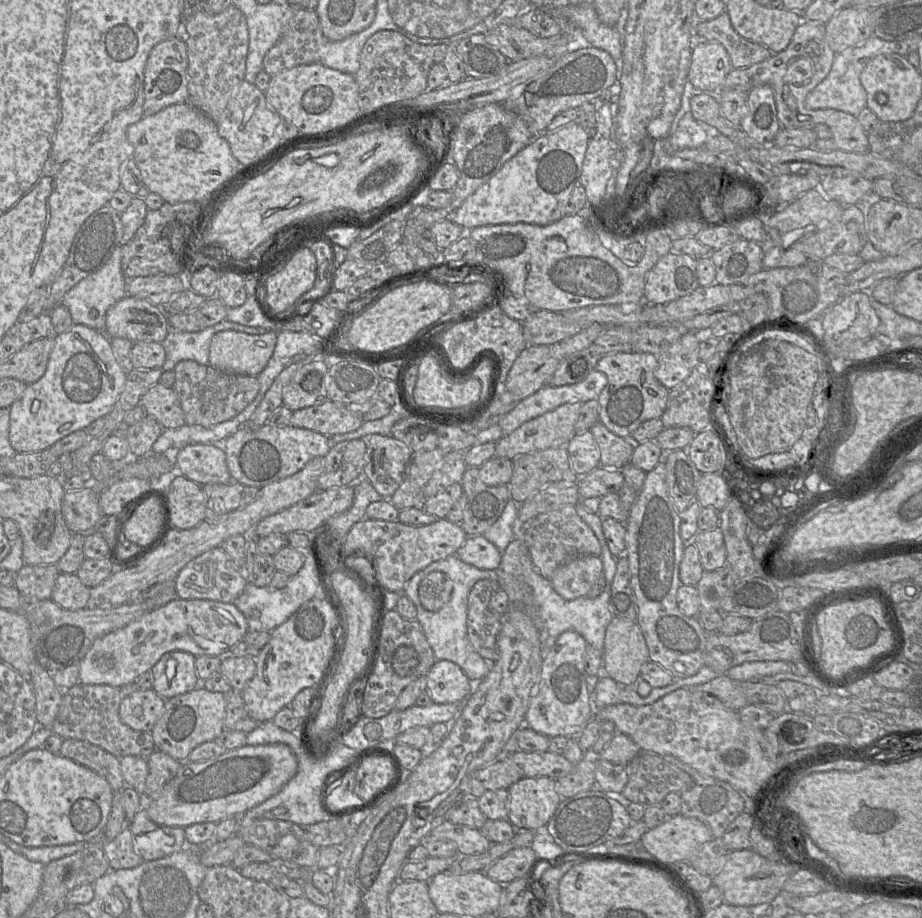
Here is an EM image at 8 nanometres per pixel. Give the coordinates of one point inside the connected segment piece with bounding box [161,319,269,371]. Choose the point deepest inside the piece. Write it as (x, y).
(178, 345)

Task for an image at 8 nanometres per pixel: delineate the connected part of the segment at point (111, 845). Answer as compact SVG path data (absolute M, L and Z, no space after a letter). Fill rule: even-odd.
M127 826L113 840L104 842L104 852L110 870L131 869L143 862L134 849L132 833Z

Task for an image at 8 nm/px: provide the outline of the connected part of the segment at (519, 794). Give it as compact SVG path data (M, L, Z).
M523 777L508 789L506 818L516 829L536 831L548 824L561 800L556 780Z

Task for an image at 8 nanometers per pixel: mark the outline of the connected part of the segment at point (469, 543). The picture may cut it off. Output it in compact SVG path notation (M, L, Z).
M484 535L469 536L454 555L468 564L485 570L500 568L502 561L502 552Z

